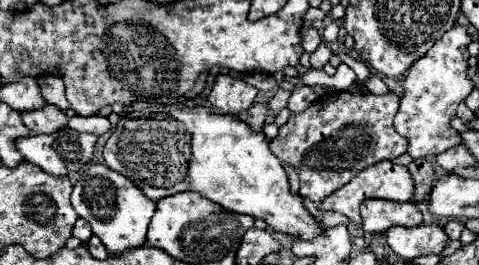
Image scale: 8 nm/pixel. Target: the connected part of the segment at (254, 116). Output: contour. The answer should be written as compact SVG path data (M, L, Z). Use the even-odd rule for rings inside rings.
M256 103L256 105L252 105L252 107L248 109L248 115L238 115L238 119L244 121L252 131L262 131L262 127L264 127L264 123L266 123L266 113L268 113L266 105Z

